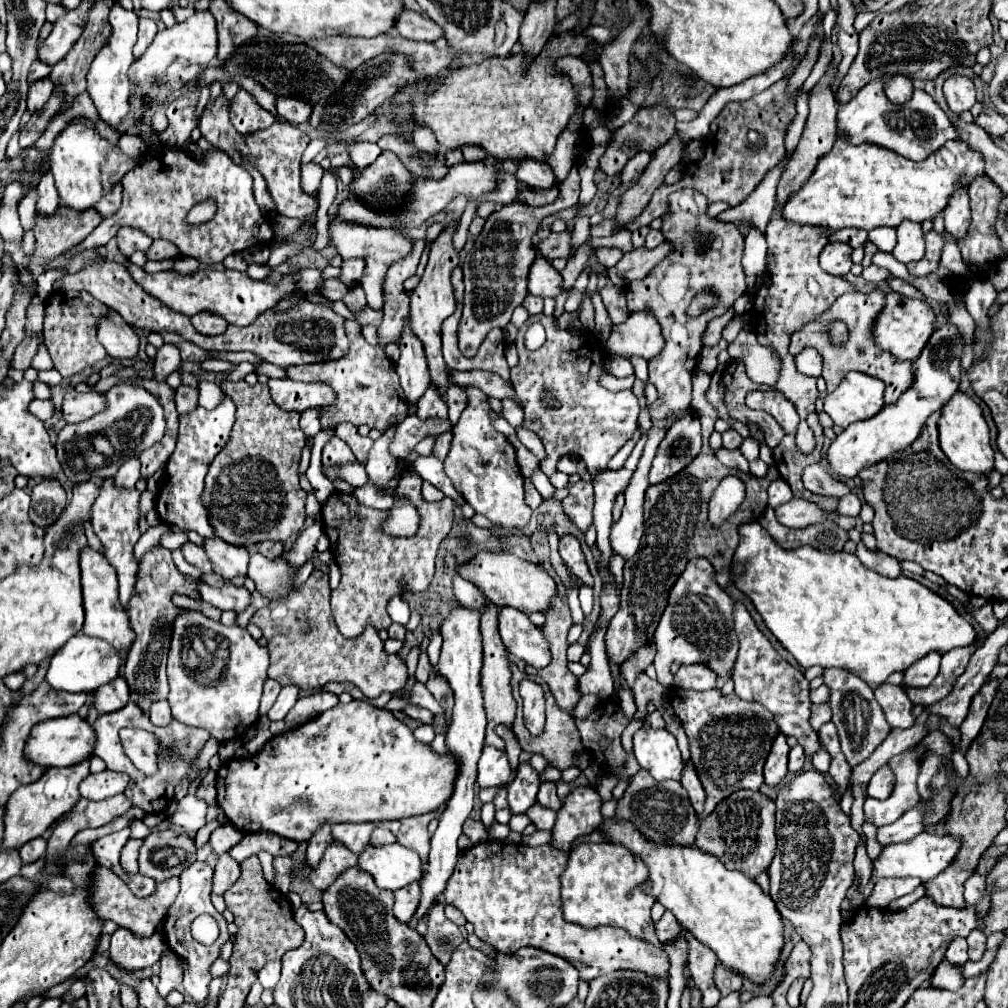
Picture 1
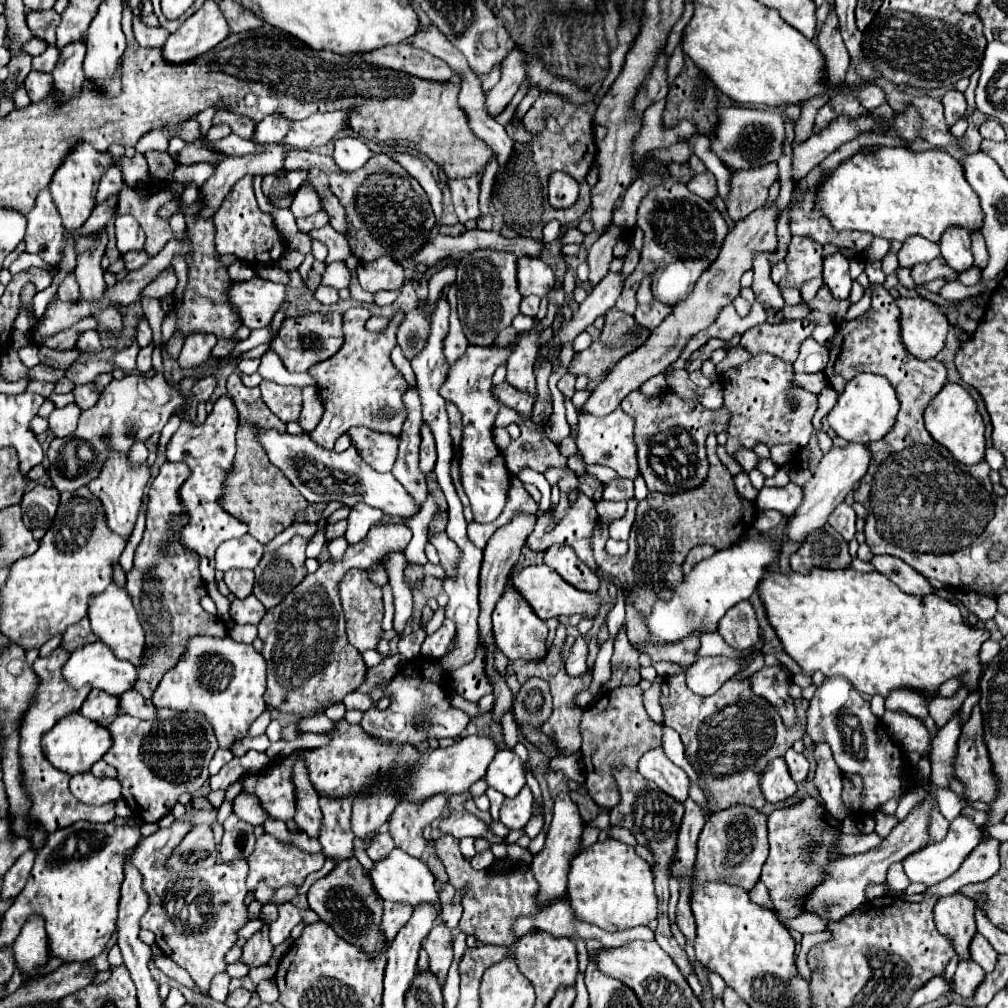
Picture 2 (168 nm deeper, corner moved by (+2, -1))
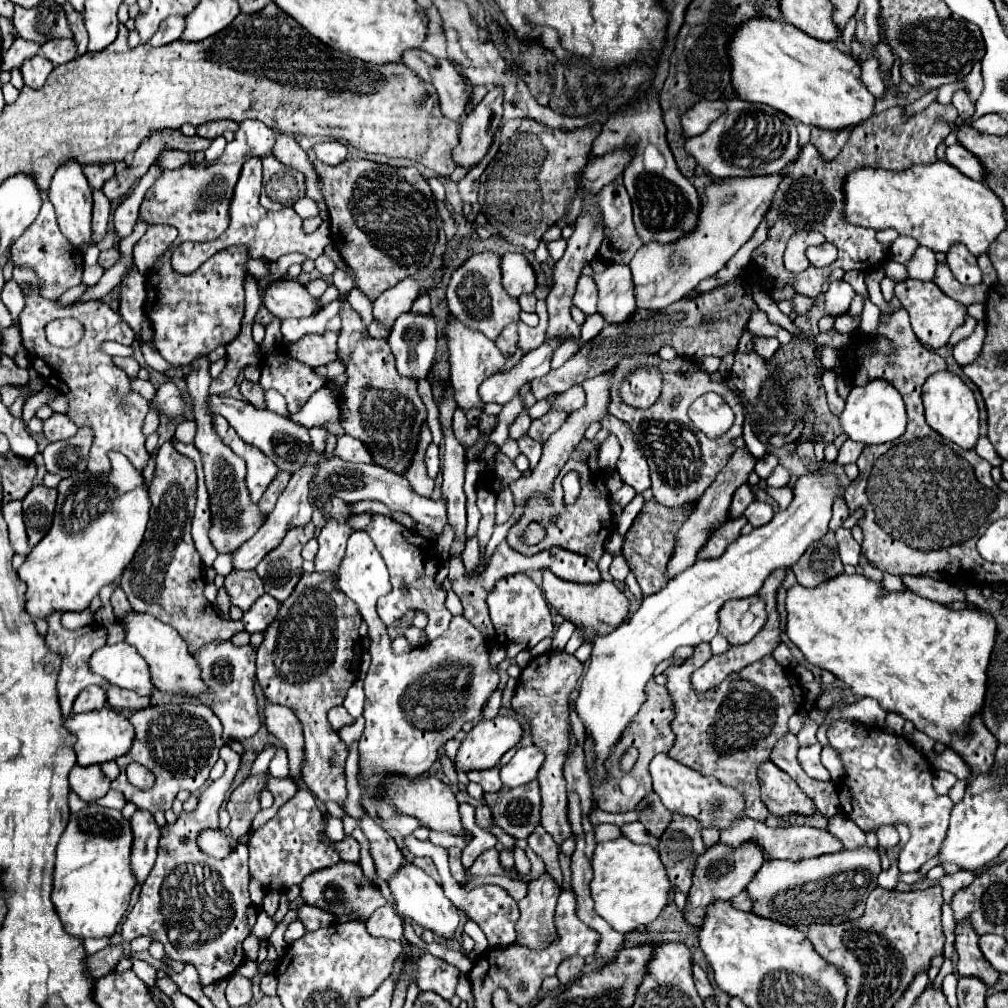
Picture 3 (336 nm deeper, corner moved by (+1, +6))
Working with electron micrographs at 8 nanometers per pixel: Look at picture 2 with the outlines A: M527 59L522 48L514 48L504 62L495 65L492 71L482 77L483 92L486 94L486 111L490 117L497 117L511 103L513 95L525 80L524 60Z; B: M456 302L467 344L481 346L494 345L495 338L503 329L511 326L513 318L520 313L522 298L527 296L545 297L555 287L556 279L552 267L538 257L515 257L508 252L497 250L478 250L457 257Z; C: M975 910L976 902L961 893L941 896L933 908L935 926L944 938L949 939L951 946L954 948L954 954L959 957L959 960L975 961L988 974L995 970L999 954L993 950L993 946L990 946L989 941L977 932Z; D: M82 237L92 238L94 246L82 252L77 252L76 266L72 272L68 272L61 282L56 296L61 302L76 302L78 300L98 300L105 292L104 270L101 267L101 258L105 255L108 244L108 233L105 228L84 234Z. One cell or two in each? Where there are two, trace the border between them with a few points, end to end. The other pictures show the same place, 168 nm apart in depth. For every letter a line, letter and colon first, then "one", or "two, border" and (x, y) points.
A: two, border (502, 64), (498, 81), (485, 93)
B: two, border (518, 258), (516, 260), (516, 286), (522, 297)
C: two, border (978, 932), (969, 944), (969, 953), (972, 959)
D: two, border (73, 271), (79, 288), (80, 299)

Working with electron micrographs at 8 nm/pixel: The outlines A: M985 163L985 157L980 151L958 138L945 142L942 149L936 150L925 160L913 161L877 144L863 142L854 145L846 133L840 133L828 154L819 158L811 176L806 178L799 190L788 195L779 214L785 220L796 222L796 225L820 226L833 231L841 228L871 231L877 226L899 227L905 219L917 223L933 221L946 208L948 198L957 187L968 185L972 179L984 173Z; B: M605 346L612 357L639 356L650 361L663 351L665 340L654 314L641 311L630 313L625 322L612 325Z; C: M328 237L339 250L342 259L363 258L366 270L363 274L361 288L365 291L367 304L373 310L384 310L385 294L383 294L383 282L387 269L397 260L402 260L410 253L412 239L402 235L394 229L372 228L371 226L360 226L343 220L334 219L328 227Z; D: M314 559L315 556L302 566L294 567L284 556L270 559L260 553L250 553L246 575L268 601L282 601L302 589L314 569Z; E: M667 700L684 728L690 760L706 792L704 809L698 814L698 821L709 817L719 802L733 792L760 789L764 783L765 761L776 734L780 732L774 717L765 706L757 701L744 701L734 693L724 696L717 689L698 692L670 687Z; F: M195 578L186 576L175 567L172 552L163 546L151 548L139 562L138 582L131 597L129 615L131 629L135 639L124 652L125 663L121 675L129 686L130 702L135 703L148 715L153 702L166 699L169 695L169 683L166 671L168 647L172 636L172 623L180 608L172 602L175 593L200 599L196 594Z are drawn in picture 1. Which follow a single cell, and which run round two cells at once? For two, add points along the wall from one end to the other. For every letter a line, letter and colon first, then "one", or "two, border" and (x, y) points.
A: one
B: one
C: one
D: one
E: one
F: one

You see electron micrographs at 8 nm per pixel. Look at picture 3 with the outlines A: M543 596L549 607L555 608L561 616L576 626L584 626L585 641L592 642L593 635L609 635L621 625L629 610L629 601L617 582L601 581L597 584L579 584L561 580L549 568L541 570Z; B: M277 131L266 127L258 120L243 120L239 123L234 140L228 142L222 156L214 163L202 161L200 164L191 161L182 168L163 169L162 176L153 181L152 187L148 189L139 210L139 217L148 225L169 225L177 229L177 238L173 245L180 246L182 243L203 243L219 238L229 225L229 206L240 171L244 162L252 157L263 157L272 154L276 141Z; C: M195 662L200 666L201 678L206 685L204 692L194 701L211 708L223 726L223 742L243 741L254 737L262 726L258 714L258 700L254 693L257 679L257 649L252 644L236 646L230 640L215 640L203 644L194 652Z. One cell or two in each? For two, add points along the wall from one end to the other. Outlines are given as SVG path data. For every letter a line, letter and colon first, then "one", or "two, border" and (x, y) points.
A: one
B: one
C: one

